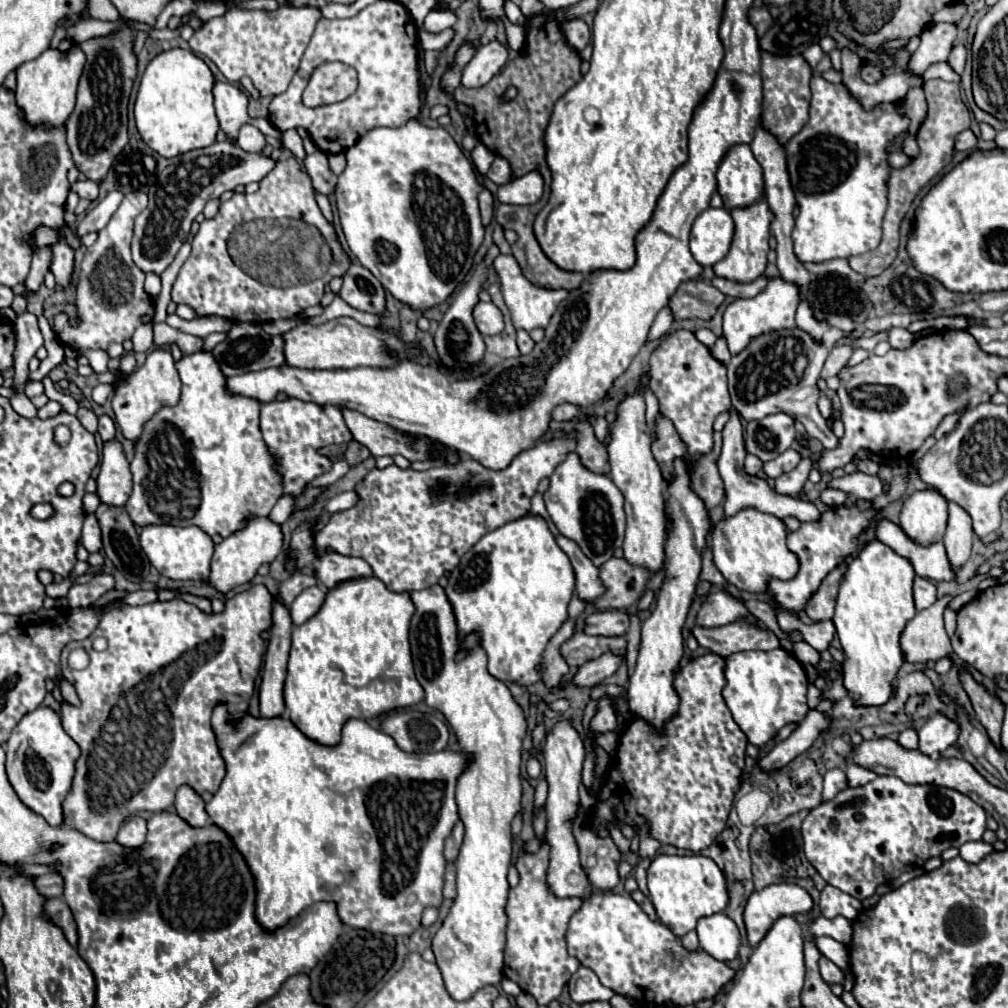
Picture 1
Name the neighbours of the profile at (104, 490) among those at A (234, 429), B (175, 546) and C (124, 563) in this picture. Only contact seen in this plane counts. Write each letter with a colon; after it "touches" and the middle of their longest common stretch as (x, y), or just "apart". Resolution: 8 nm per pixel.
A: touches (132, 483)
B: apart
C: touches (112, 504)

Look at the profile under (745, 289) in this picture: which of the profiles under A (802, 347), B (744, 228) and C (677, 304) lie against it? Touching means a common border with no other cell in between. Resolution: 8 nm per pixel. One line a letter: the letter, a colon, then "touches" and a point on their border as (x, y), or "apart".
A: apart
B: touches (737, 280)
C: touches (717, 288)

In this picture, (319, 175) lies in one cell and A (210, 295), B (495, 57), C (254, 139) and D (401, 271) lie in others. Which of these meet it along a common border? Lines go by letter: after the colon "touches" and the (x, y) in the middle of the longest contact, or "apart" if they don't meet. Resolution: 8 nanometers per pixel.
A: touches (308, 175)
B: apart
C: apart
D: touches (336, 184)

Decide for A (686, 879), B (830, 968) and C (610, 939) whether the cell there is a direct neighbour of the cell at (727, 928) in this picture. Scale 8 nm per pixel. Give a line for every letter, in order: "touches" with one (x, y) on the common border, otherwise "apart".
A: touches (706, 916)
B: apart
C: touches (712, 956)

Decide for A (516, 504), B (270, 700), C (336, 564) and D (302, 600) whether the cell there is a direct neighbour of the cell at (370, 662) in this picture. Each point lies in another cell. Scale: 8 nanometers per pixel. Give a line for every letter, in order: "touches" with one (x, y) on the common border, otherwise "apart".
A: touches (387, 586)
B: touches (285, 671)
C: touches (348, 579)
D: touches (315, 612)

